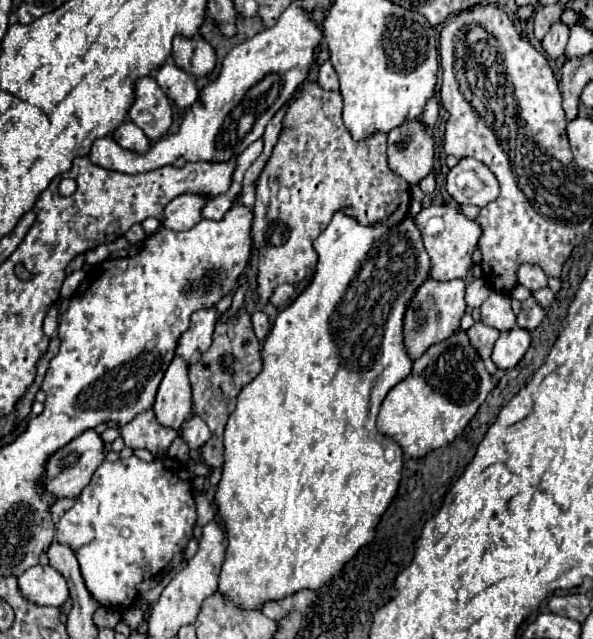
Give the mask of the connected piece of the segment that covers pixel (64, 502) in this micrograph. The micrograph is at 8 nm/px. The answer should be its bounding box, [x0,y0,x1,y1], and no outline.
[50,499,76,525]

